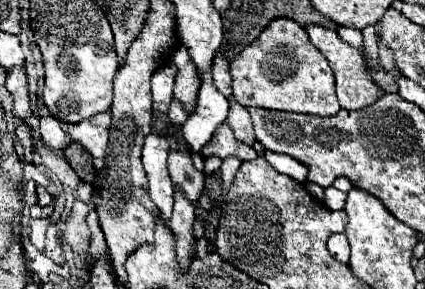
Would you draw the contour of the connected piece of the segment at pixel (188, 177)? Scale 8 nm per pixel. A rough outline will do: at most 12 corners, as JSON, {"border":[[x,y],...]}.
{"border":[[188,149],[170,151],[172,183],[192,203],[200,199],[205,178],[219,170],[211,156],[196,171]]}

